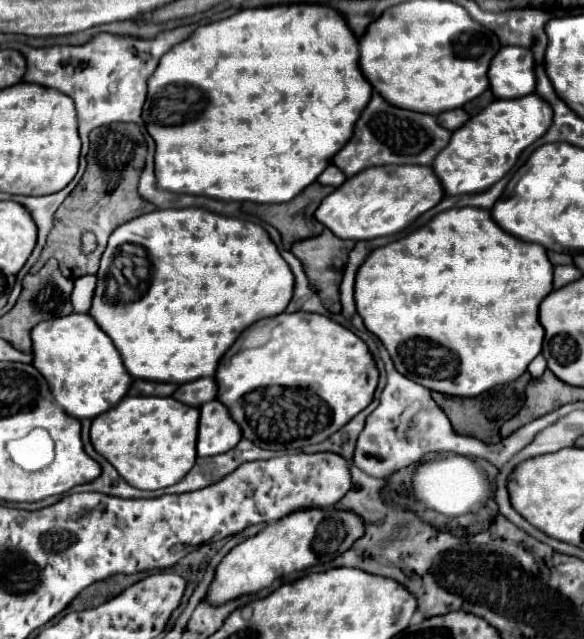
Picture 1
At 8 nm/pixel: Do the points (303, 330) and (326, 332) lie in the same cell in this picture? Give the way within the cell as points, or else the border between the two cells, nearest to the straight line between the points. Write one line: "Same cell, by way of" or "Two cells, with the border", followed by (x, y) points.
Same cell, by way of (310, 338)

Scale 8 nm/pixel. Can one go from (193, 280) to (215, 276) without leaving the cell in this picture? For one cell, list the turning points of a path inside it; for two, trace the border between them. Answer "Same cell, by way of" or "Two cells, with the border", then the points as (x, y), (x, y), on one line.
Same cell, by way of (210, 280)

